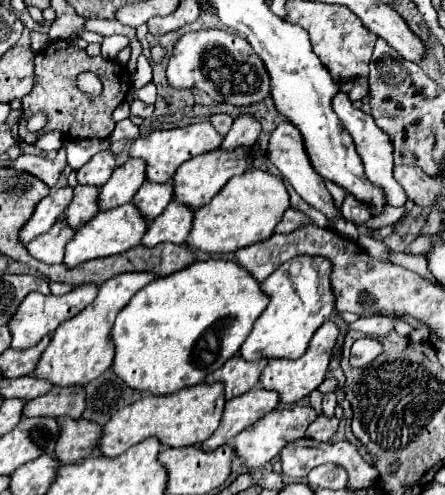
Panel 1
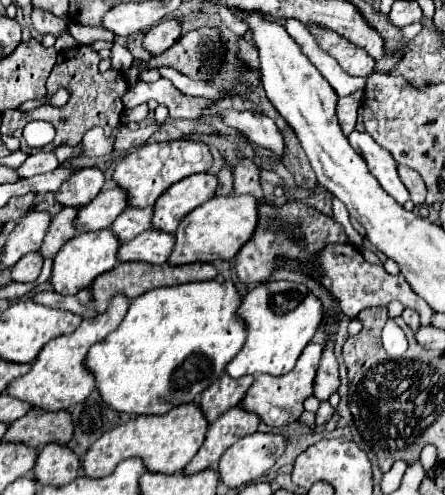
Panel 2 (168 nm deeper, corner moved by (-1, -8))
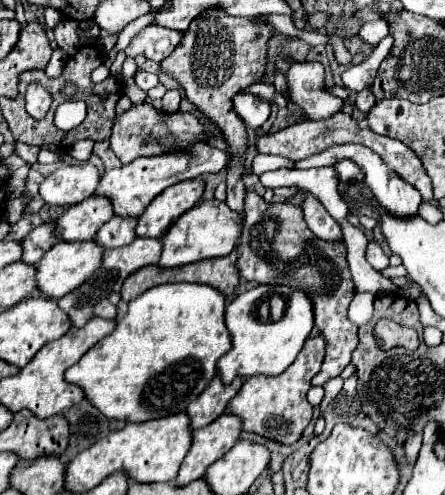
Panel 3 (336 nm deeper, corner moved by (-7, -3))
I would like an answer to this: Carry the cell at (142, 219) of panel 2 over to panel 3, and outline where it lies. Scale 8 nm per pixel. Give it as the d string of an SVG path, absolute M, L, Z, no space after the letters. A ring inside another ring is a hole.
M112 217L110 221L106 221L106 223L102 225L102 229L98 229L98 233L94 235L94 241L96 241L102 249L124 247L124 245L128 245L128 243L132 243L132 241L136 239L134 227L136 227L136 219Z

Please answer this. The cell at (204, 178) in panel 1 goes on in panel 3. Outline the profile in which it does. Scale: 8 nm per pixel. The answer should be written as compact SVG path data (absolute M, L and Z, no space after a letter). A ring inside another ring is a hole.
M200 179L184 181L162 191L138 217L136 237L160 239L176 221L176 217L180 217L200 201L202 191L204 183Z

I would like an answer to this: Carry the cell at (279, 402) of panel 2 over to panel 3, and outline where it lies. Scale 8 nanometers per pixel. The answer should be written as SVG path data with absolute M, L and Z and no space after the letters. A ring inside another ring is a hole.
M322 335L308 337L296 361L282 375L278 377L258 375L258 377L246 379L240 391L236 393L236 397L228 403L226 411L240 417L244 427L242 431L256 433L260 437L272 439L282 445L296 443L312 419L314 407L306 401L306 391L310 389L312 377L320 371L320 365L324 361L324 349L326 349L326 341Z

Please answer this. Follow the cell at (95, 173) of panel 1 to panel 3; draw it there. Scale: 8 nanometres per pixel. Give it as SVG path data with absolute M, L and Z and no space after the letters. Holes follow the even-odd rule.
M90 163L60 165L54 173L50 173L42 181L40 195L50 205L68 207L88 199L94 193L98 181L100 181L100 173Z

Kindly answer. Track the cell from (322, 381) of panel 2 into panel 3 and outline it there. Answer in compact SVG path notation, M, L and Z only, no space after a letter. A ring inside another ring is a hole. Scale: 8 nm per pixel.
M246 193L246 215L244 215L240 241L238 241L238 251L240 251L238 269L246 281L256 281L260 285L288 285L292 289L304 291L310 297L312 311L314 311L314 325L320 329L320 333L328 341L326 359L318 375L312 379L312 385L324 385L328 379L338 377L342 373L342 369L350 363L350 355L354 347L358 345L358 327L348 321L348 305L354 297L354 283L352 283L352 275L346 261L346 245L324 243L322 239L316 239L312 231L308 231L308 227L304 227L304 219L300 211L300 195L302 193L296 193L286 203L274 205L274 203L266 203L256 193Z

